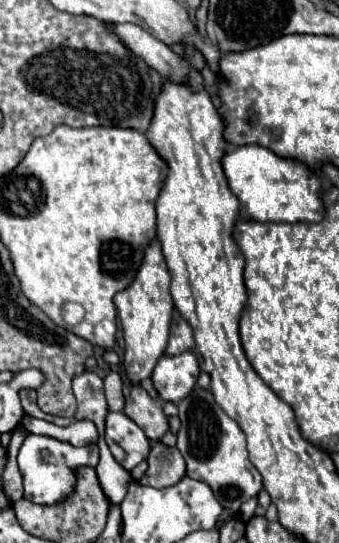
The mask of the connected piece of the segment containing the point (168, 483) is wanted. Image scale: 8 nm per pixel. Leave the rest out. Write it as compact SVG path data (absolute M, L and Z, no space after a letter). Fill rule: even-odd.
M156 443L148 455L148 471L140 479L142 485L150 487L172 487L186 475L186 465L176 447Z

